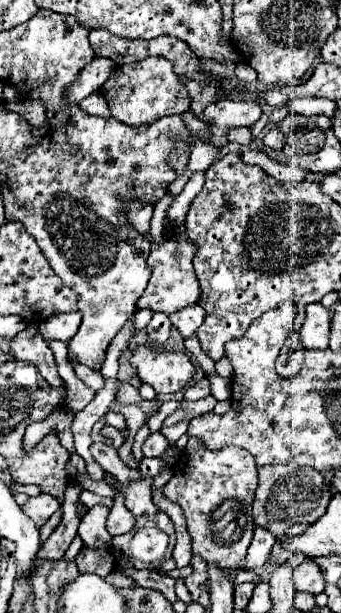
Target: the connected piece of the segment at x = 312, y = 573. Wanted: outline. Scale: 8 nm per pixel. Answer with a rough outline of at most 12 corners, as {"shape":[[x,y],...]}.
{"shape":[[311,558],[293,570],[297,592],[321,594],[325,588],[321,570]]}

